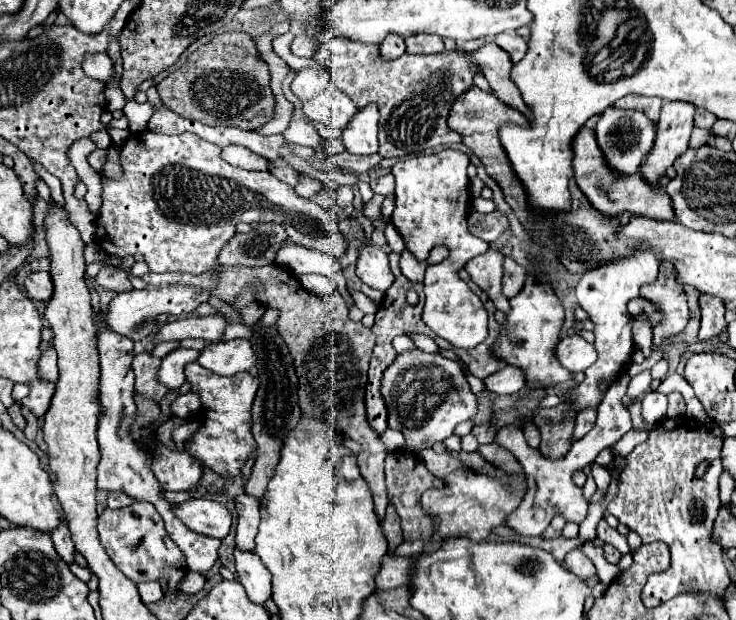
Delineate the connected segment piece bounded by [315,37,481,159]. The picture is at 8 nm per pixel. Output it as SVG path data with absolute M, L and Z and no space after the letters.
M333 37L319 49L315 61L329 71L331 81L345 91L357 107L363 107L369 101L379 105L379 153L385 159L421 153L437 145L461 143L463 135L447 125L447 117L457 97L473 87L475 75L481 75L481 69L475 65L471 53L405 53L395 61L383 61L377 55L377 47L347 43L347 39Z

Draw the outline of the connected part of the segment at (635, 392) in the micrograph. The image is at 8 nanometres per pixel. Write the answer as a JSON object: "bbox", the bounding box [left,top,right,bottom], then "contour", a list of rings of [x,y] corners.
{"bbox":[626,369,652,400],"contour":[[[650,369],[631,377],[627,388],[626,396],[629,400],[640,399],[645,393],[650,391],[652,377]]]}

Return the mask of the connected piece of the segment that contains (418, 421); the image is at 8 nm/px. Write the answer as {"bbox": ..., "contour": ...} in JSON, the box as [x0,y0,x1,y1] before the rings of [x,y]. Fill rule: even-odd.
{"bbox":[383,349,477,451],"contour":[[[415,349],[411,353],[399,353],[399,359],[391,363],[391,367],[383,375],[383,397],[387,399],[387,409],[391,411],[389,427],[397,429],[405,435],[405,443],[409,451],[423,451],[431,447],[437,441],[445,441],[449,435],[453,435],[455,427],[467,419],[471,419],[477,413],[477,397],[471,393],[471,387],[467,383],[467,377],[463,375],[459,363],[435,355],[435,353],[425,353],[421,349]],[[437,385],[443,385],[445,391],[435,391]]]}

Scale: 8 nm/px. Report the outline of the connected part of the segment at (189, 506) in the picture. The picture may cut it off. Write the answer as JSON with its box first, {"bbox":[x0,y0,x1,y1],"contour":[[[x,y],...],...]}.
{"bbox":[173,499,231,539],"contour":[[[189,499],[173,507],[175,517],[179,517],[191,531],[205,533],[217,539],[223,539],[231,529],[229,511],[209,499]]]}

